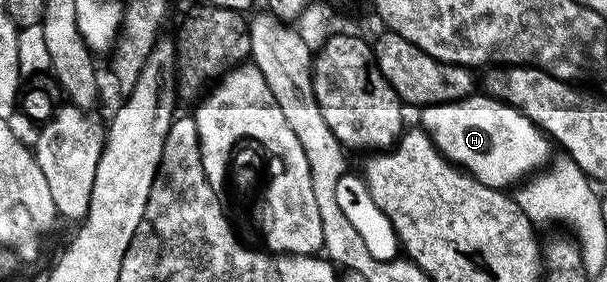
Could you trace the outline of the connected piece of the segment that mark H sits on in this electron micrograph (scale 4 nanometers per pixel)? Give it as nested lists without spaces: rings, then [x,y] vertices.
[[[470,96],[462,102],[427,106],[420,111],[420,125],[434,138],[437,148],[456,167],[472,174],[482,184],[505,188],[528,166],[541,158],[538,129],[520,110],[495,97]]]

